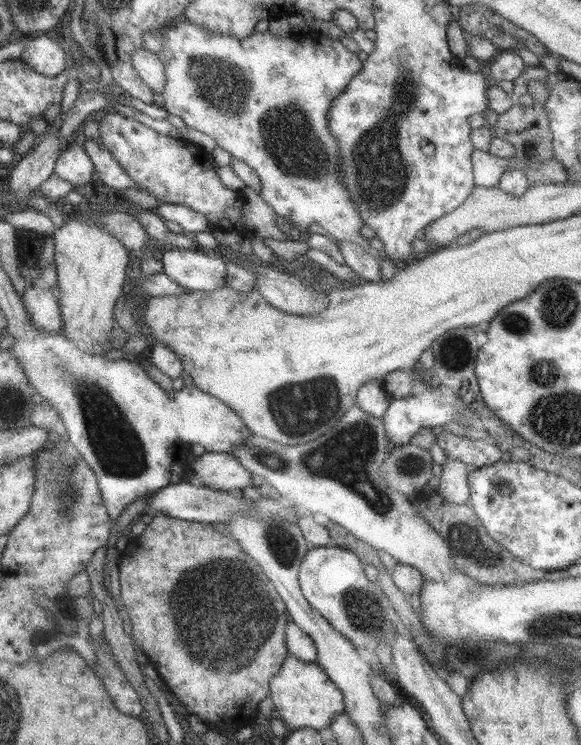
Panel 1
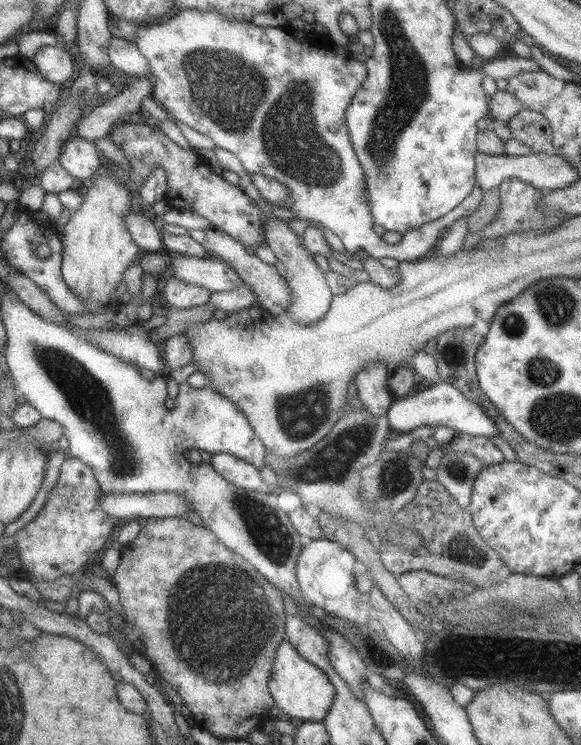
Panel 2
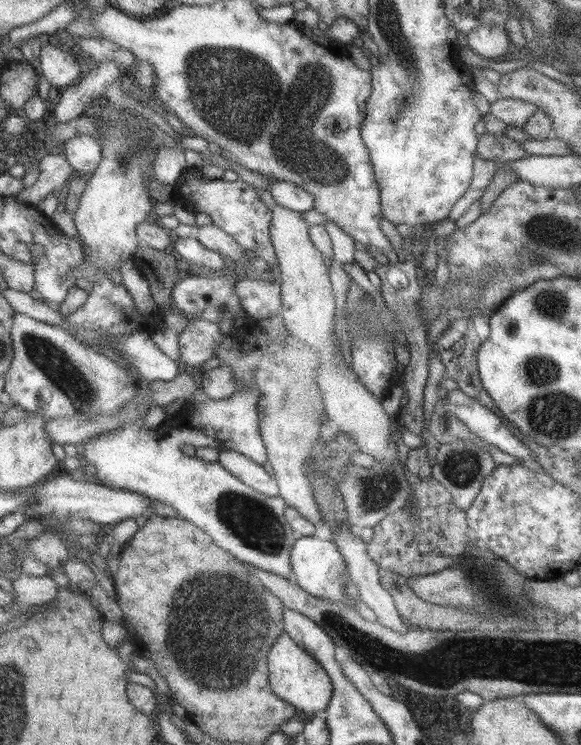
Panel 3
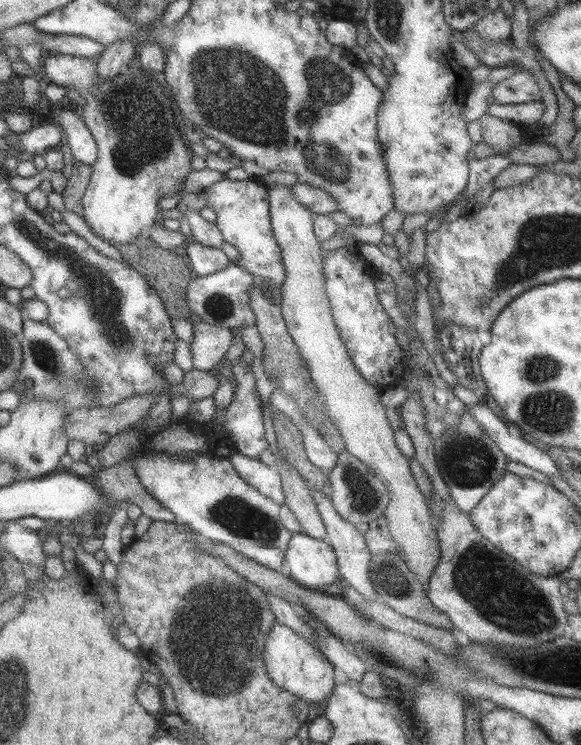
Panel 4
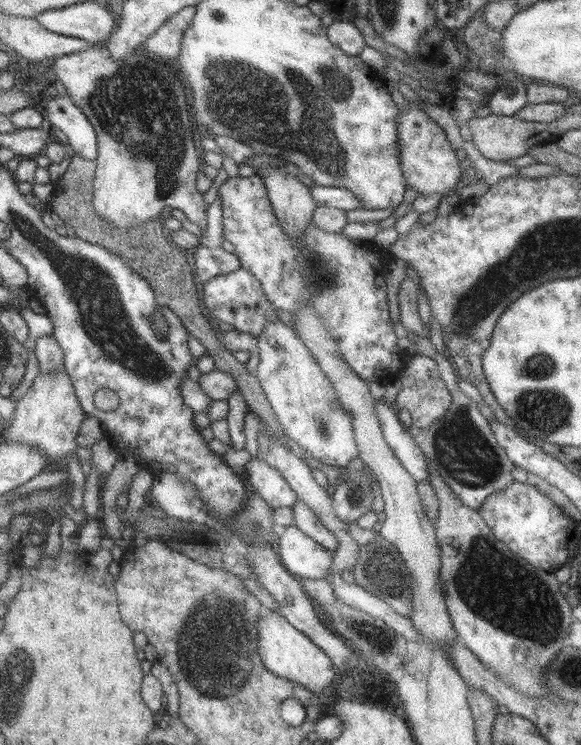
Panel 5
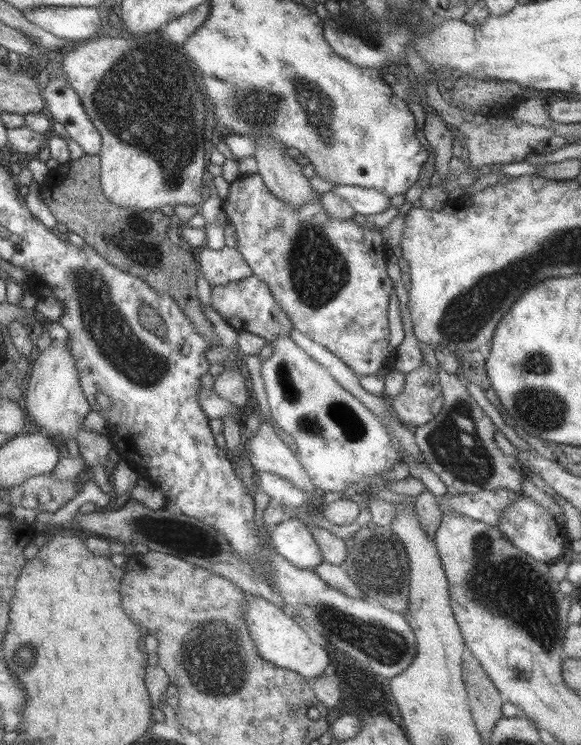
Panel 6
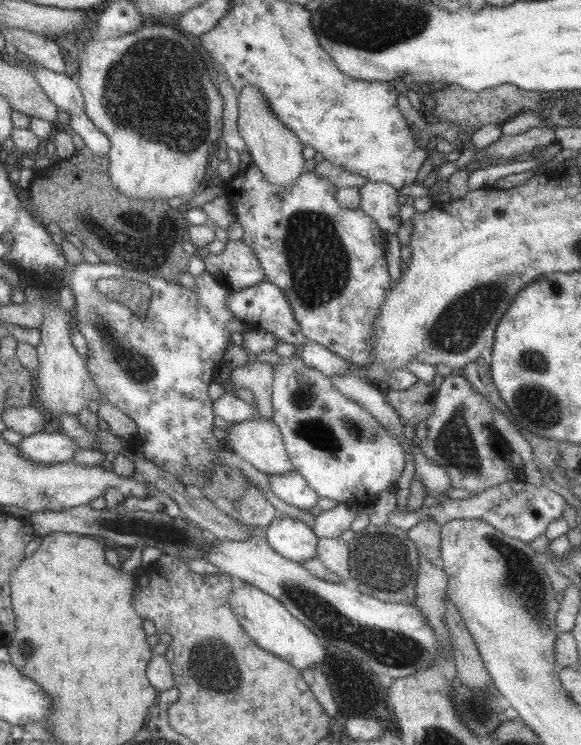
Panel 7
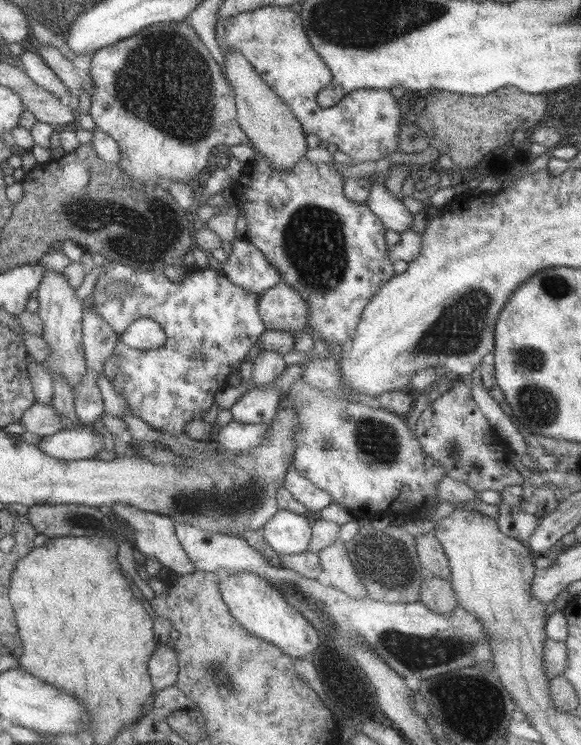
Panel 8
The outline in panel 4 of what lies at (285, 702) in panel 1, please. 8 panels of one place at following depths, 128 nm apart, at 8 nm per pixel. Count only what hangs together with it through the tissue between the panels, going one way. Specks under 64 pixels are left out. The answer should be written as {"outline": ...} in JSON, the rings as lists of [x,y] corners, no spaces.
{"outline":[[[273,622],[273,627],[265,639],[263,658],[267,675],[275,686],[294,694],[309,704],[317,704],[331,694],[333,685],[333,666],[324,658],[323,653],[287,626]]]}

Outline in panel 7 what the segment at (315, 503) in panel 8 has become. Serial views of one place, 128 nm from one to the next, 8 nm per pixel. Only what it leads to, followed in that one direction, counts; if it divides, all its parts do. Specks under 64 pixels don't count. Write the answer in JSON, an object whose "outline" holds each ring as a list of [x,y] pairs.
{"outline":[[[295,471],[288,474],[268,475],[270,491],[291,506],[303,511],[316,511],[315,501],[318,494]]]}

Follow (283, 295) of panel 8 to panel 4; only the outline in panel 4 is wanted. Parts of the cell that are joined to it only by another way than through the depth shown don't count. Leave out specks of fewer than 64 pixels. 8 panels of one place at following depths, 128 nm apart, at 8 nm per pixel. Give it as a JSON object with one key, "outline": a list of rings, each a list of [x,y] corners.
{"outline":[[[235,262],[227,268],[207,276],[192,276],[186,286],[184,301],[195,319],[213,326],[246,327],[255,324],[254,314],[248,303],[248,290],[253,285],[251,275]]]}

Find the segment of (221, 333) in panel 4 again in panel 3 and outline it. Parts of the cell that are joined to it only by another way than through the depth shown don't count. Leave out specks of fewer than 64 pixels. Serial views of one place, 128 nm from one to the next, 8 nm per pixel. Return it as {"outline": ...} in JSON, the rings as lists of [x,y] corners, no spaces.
{"outline":[[[195,318],[178,333],[178,351],[183,368],[195,370],[202,362],[213,357],[214,346],[223,334],[217,324]]]}

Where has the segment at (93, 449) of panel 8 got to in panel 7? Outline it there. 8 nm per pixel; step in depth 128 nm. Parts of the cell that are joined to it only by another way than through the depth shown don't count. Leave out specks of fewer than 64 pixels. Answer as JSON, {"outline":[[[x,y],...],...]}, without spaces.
{"outline":[[[41,431],[21,437],[16,444],[16,449],[23,458],[43,466],[69,461],[73,452],[79,450],[73,440],[65,436],[65,433]]]}

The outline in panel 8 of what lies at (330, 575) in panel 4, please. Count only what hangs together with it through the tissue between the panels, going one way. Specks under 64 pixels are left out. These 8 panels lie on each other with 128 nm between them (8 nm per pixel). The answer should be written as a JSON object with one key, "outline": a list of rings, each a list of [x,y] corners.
{"outline":[[[278,509],[262,526],[265,542],[279,554],[299,554],[308,550],[310,528],[307,518]]]}

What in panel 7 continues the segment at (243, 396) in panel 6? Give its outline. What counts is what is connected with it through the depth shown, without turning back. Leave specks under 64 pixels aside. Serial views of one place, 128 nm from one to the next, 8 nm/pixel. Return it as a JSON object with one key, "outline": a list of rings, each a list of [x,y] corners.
{"outline":[[[250,356],[243,366],[238,366],[224,375],[230,378],[230,390],[237,388],[248,388],[257,403],[258,418],[272,420],[271,379],[272,365],[256,361],[254,356]]]}

